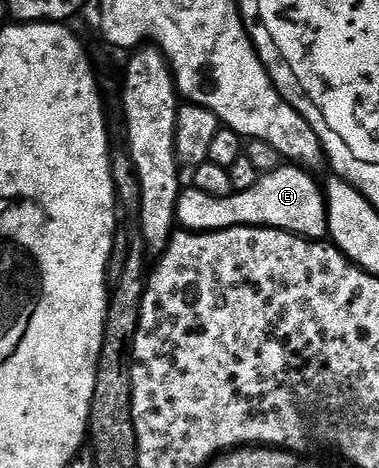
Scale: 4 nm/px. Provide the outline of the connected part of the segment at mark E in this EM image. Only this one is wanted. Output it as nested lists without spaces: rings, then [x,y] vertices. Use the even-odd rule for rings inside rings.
[[[284,164],[272,173],[262,174],[249,191],[233,192],[227,197],[214,197],[194,187],[184,188],[179,195],[175,220],[180,230],[188,233],[220,233],[233,227],[280,229],[296,237],[323,239],[327,232],[327,198],[322,184],[297,165]]]

